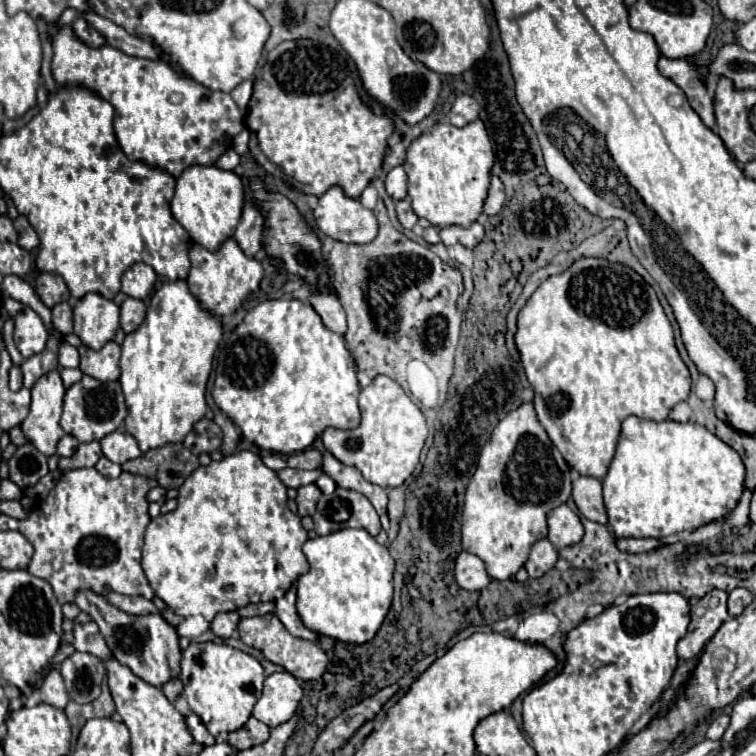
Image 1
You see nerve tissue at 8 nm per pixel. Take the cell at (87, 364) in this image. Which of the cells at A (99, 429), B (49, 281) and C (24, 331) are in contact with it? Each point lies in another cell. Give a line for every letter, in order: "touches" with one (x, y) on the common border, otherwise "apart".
A: touches (98, 379)
B: apart
C: apart

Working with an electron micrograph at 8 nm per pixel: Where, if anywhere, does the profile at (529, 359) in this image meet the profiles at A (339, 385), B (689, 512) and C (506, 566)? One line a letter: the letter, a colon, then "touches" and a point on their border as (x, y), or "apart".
A: apart
B: touches (620, 431)
C: touches (548, 435)

